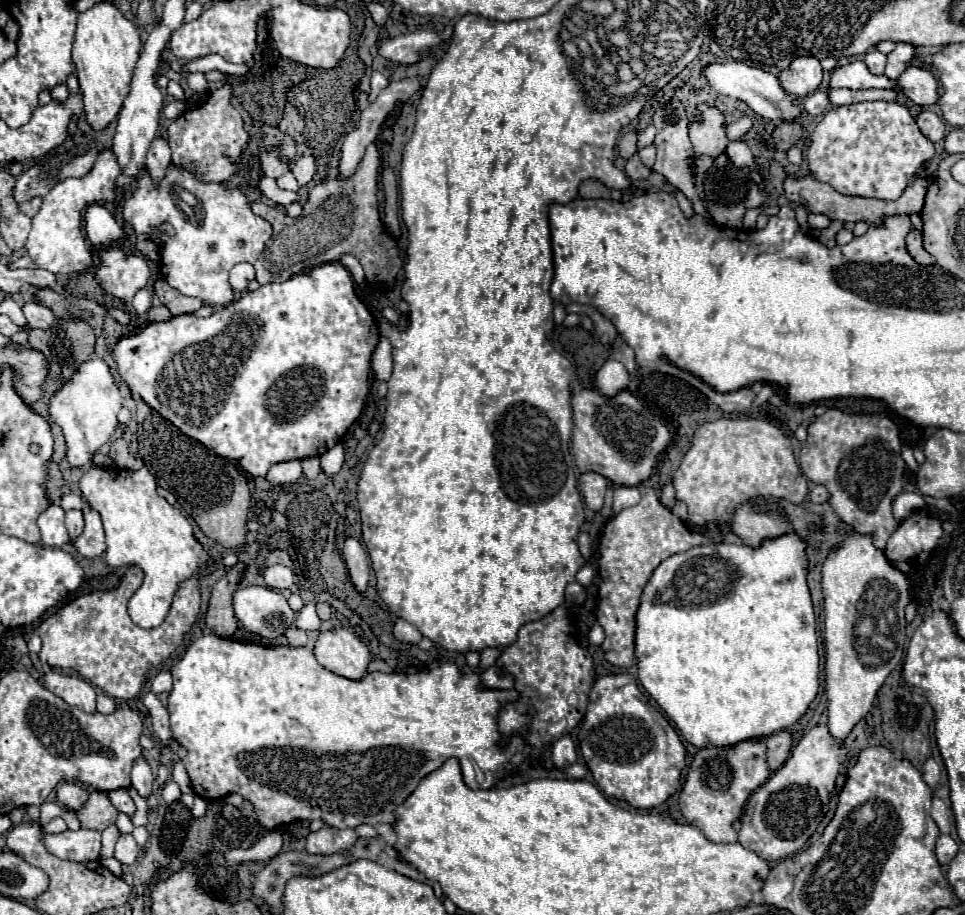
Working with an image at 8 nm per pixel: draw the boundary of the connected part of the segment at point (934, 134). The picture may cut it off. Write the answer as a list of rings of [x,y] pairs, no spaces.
[[[924,110],[924,112],[916,118],[916,122],[918,122],[920,130],[924,132],[924,136],[930,138],[932,142],[940,142],[940,140],[944,138],[944,134],[946,134],[946,126],[944,126],[942,118],[940,118],[938,114],[930,112],[930,110]]]

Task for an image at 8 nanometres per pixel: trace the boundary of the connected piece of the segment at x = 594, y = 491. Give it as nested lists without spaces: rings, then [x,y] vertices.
[[[586,472],[580,476],[580,490],[582,490],[584,502],[594,512],[602,508],[606,488],[608,488],[608,480],[596,472]]]

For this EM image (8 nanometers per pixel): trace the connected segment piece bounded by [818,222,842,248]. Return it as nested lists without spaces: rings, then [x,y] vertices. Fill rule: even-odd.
[[[832,222],[828,228],[824,228],[824,230],[820,230],[820,232],[818,232],[818,240],[820,240],[824,246],[832,248],[832,246],[836,244],[834,236],[836,236],[836,232],[838,232],[840,228],[842,228],[842,224],[840,224],[840,222]]]

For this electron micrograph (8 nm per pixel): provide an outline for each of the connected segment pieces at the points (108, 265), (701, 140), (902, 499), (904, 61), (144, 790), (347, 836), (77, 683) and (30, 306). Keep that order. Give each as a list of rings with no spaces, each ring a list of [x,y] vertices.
[[[106,248],[100,252],[100,266],[96,276],[104,292],[130,302],[136,290],[146,286],[150,270],[142,256],[136,256],[122,248]]]
[[[712,104],[696,106],[696,112],[702,118],[692,120],[690,124],[690,142],[694,146],[694,152],[716,158],[726,150],[730,142],[724,130],[724,114]]]
[[[902,492],[902,496],[898,496],[892,504],[894,510],[894,518],[898,522],[902,522],[912,510],[922,508],[924,506],[924,496],[922,494],[914,494],[914,492]]]
[[[896,44],[896,48],[888,54],[888,64],[884,76],[888,78],[898,78],[908,66],[914,56],[914,46],[910,44]]]
[[[140,756],[136,762],[134,762],[134,768],[130,772],[130,778],[132,778],[132,786],[146,798],[152,790],[152,782],[154,782],[154,774],[152,774],[152,768],[150,764],[146,762],[144,756]]]
[[[324,826],[318,832],[310,832],[306,836],[306,852],[310,854],[334,854],[344,852],[358,840],[358,834],[354,830],[340,830]]]
[[[52,670],[44,674],[44,684],[50,692],[66,700],[70,706],[82,708],[84,712],[96,712],[96,690],[86,680]]]
[[[26,302],[22,306],[24,310],[24,316],[28,318],[28,328],[42,328],[42,330],[48,330],[54,326],[56,318],[52,314],[52,310],[48,310],[46,306],[38,304],[38,302]]]

